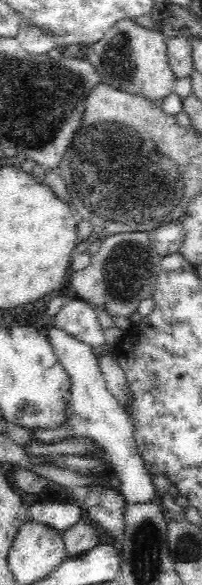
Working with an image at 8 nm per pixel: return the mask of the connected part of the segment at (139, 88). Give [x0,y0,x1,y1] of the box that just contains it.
[87,19,175,102]

